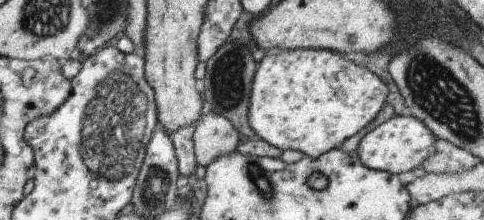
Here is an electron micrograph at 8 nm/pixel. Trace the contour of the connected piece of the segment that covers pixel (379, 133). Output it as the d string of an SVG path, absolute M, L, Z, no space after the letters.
M393 115L363 135L357 149L362 165L374 170L383 170L392 174L405 173L414 167L419 168L435 151L436 137L427 126L413 116Z

